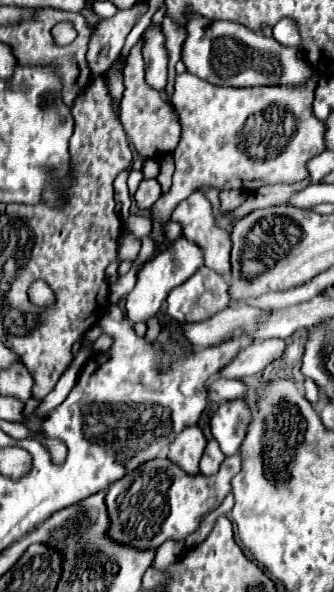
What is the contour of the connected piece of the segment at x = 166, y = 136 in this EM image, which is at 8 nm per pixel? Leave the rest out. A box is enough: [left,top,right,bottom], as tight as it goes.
[120,39,182,159]

